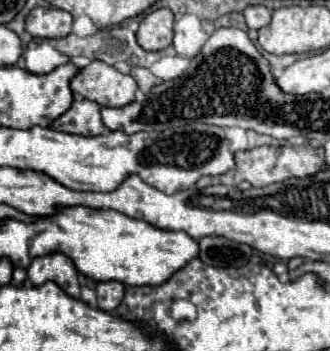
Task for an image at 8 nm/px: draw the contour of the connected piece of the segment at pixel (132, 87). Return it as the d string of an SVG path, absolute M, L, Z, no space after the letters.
M90 62L70 82L72 92L100 106L122 108L136 100L138 84L130 74L122 74L104 62Z

